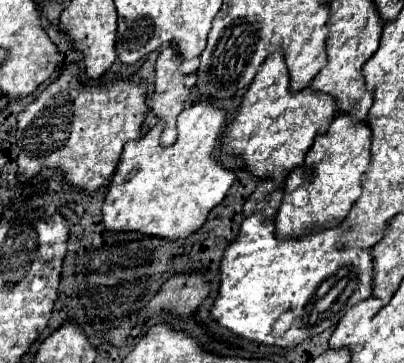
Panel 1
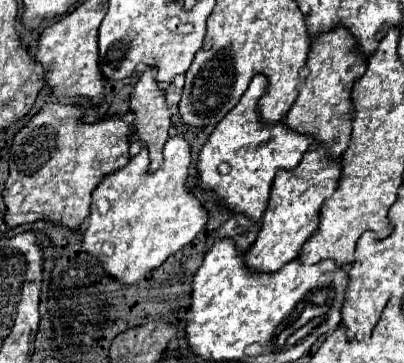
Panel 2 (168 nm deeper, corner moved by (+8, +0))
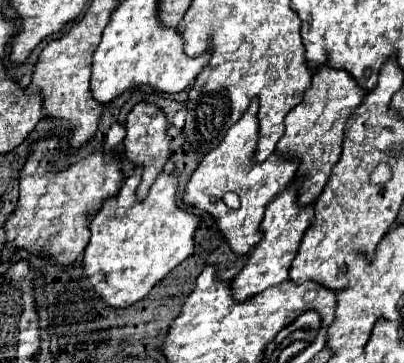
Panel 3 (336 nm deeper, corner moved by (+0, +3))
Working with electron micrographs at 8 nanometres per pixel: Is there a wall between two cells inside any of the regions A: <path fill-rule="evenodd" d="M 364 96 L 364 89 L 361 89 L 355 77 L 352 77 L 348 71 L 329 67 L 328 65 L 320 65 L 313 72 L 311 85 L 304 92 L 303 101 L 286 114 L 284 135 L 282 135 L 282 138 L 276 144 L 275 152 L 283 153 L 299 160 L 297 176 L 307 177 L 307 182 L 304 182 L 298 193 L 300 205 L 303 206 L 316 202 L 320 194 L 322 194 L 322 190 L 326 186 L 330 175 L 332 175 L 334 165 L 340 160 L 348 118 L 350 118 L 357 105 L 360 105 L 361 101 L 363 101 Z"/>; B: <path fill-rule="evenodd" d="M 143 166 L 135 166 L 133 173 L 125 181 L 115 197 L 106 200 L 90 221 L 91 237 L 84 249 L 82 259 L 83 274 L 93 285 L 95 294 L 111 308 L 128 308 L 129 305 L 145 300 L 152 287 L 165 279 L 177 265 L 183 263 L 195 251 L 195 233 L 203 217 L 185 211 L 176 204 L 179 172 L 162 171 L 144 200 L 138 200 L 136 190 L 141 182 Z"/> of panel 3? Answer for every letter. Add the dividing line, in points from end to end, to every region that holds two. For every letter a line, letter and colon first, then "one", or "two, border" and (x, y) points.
A: one
B: one

